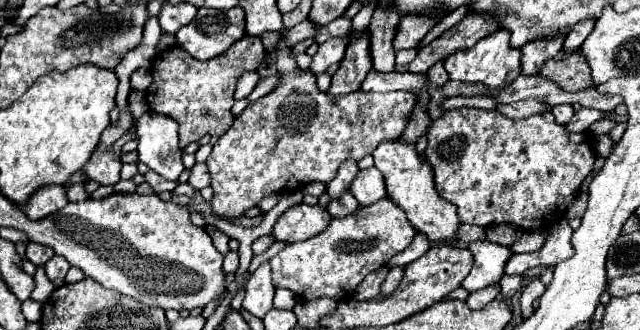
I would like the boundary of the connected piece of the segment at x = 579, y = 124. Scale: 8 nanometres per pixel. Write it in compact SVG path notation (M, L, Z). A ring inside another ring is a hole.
M581 108L579 112L575 112L575 116L571 118L571 122L565 124L565 130L567 132L585 132L597 118L599 118L599 110Z

